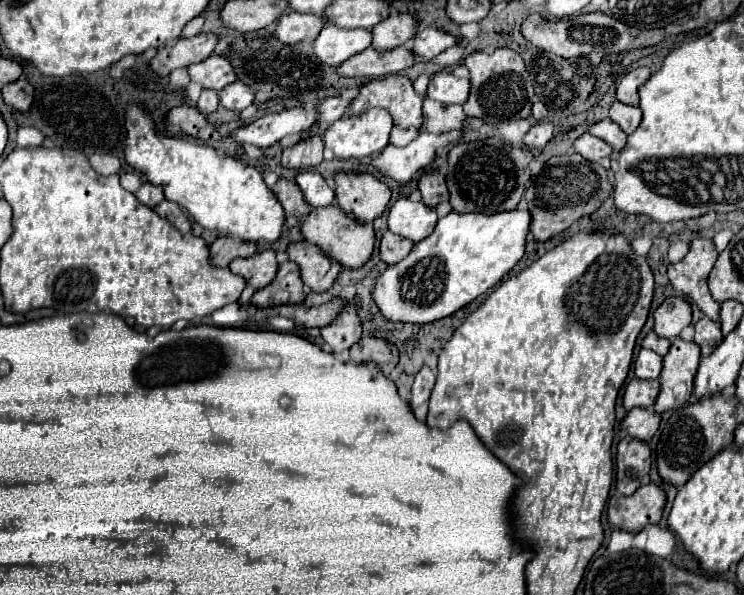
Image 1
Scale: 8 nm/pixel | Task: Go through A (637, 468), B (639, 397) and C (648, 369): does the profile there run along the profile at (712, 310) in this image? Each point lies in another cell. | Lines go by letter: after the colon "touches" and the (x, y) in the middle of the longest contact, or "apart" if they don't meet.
A: apart
B: apart
C: apart

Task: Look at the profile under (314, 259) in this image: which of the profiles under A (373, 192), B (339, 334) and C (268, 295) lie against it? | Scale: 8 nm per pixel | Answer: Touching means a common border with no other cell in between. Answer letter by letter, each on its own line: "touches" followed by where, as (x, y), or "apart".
A: apart
B: apart
C: touches (299, 273)

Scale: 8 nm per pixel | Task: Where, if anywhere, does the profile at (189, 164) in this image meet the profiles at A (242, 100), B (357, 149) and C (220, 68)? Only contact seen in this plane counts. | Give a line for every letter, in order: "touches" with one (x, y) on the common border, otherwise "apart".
A: apart
B: apart
C: apart

